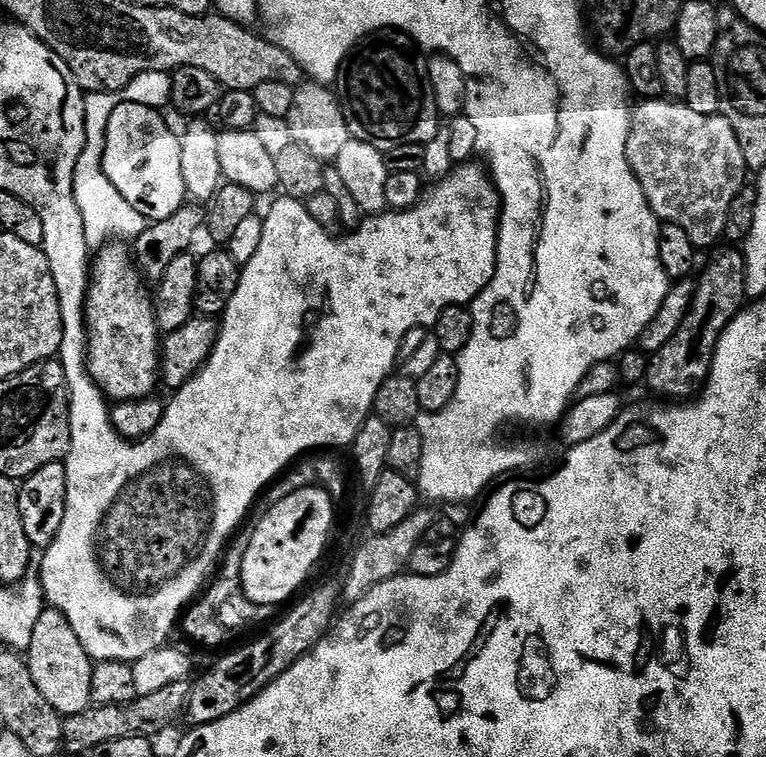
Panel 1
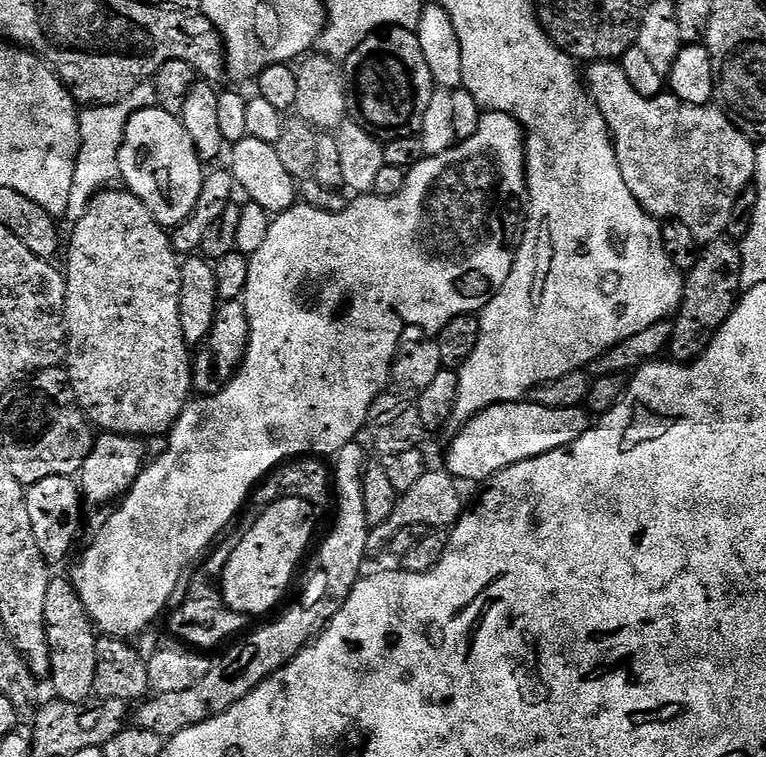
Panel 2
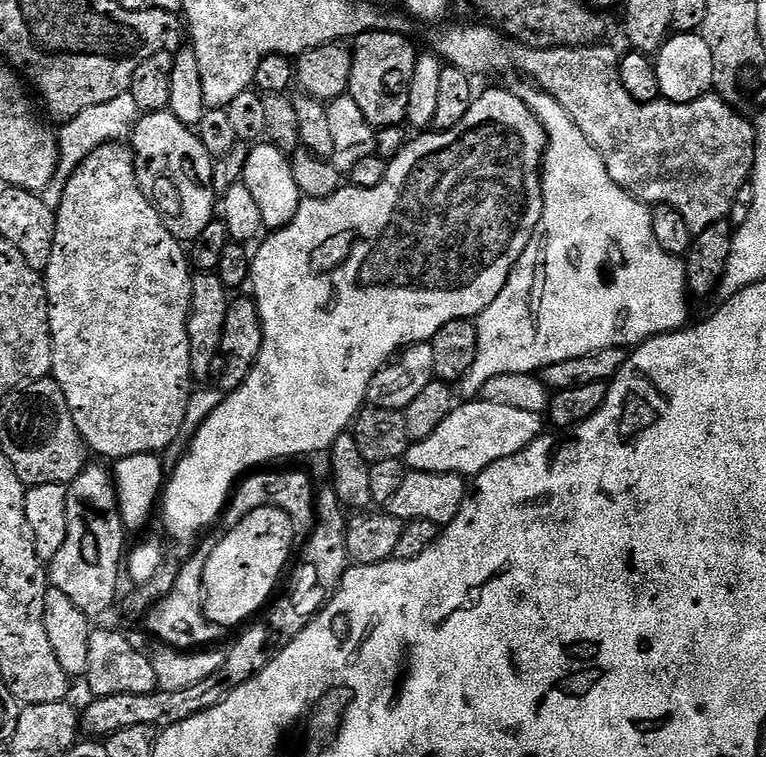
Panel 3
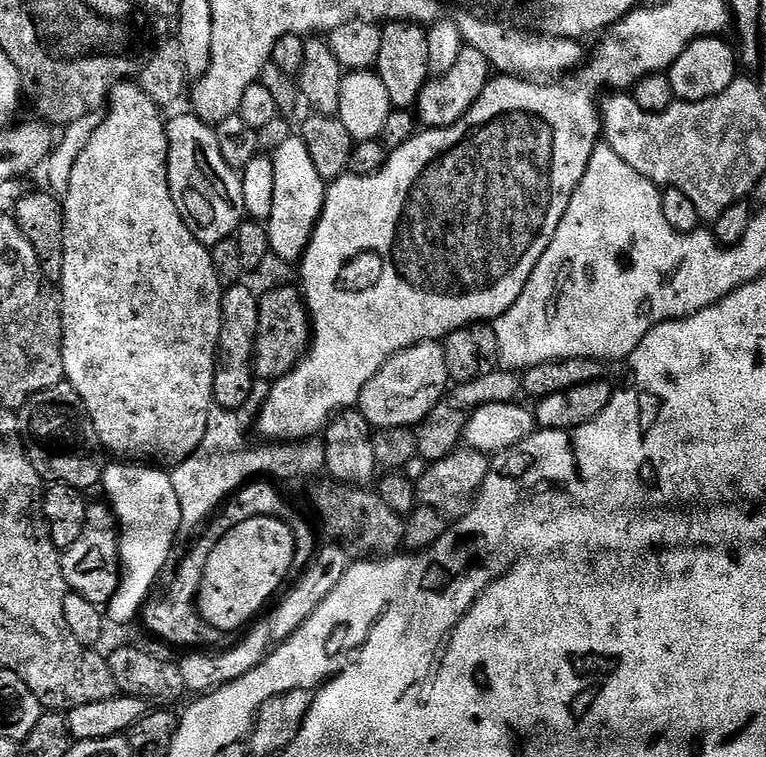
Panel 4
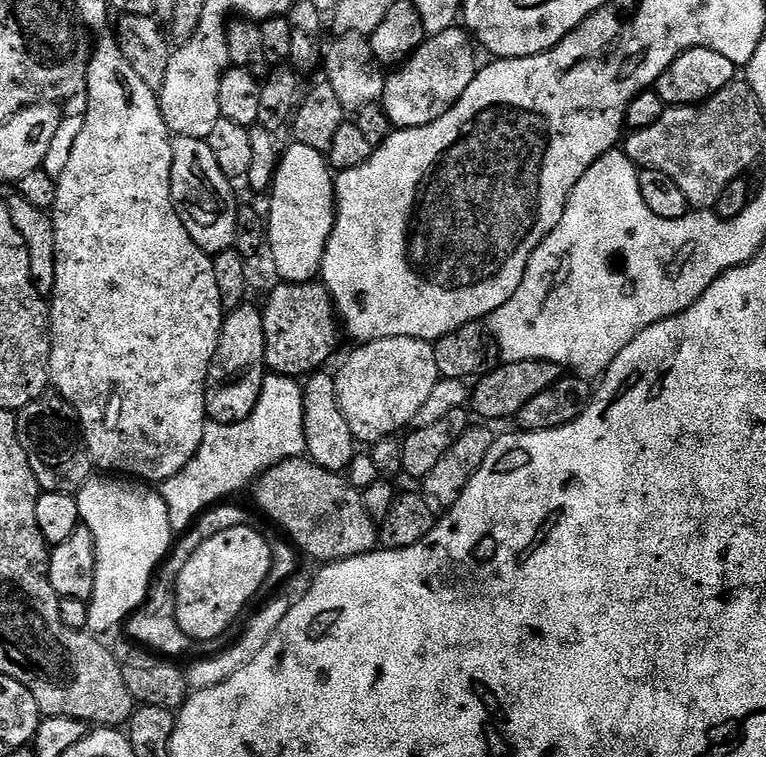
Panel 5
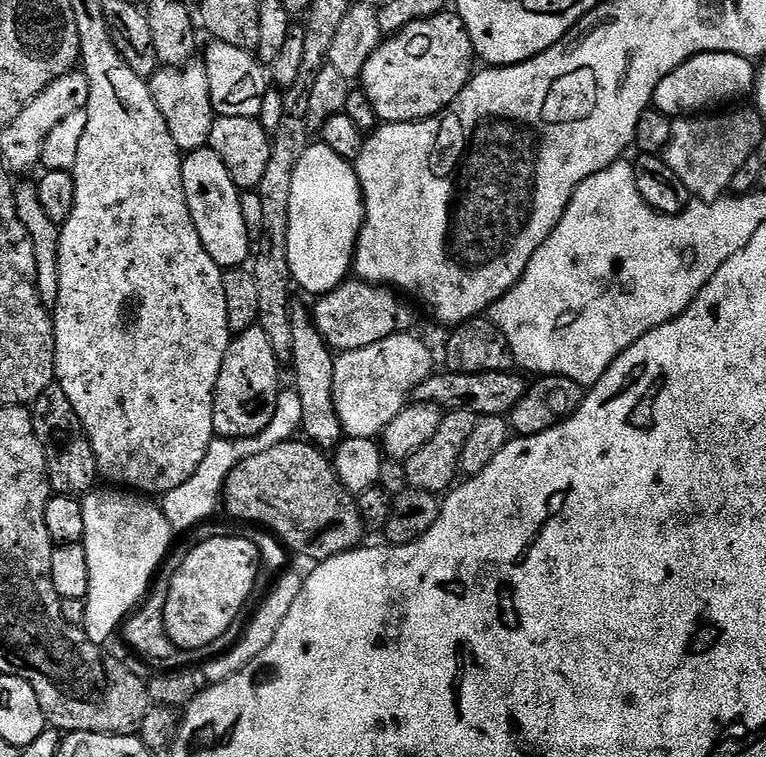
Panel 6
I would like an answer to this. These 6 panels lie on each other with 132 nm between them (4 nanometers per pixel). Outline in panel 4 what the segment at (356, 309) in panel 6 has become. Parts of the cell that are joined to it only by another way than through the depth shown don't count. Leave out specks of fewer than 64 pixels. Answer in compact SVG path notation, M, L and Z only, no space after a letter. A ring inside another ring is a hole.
M272 288L259 297L258 330L252 349L255 375L264 382L275 382L295 368L310 347L310 317L299 291Z

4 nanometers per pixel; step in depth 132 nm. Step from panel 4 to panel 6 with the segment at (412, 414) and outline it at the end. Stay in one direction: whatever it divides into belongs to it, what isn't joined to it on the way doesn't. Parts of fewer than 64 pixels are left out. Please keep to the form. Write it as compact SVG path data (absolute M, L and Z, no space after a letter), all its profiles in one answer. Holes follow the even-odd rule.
M403 332L402 334L394 334L390 338L382 338L382 342L374 342L374 346L362 346L358 350L350 350L349 352L341 352L336 356L334 362L334 410L338 414L338 418L344 427L345 437L350 439L362 438L376 440L384 431L386 426L390 426L390 422L394 422L394 418L398 418L398 414L402 414L402 410L413 399L417 386L422 382L426 382L426 378L433 375L432 368L432 352L416 337L416 334Z

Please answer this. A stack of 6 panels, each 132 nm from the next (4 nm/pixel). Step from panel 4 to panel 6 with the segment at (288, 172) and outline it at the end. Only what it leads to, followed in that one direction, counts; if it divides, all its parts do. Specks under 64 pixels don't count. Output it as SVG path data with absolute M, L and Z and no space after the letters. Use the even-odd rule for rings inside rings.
M323 142L309 143L306 154L302 154L302 158L298 162L298 166L294 170L294 186L290 194L290 226L288 227L288 261L290 262L290 270L292 271L292 279L297 289L305 288L312 295L312 298L319 298L328 292L334 291L339 284L349 279L350 273L354 268L356 259L356 239L360 237L360 231L364 225L364 191L360 188L360 179L356 173L353 161L342 158L338 154L334 154L334 150L330 150L330 146L326 146Z

